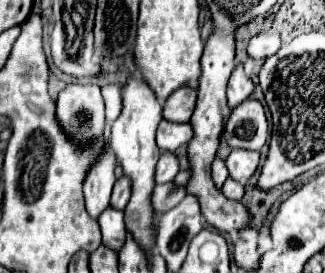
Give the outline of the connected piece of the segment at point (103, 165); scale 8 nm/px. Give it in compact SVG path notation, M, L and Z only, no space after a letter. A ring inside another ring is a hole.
M106 146L106 150L100 154L96 166L88 172L88 180L84 182L84 198L86 198L86 212L98 220L100 214L110 204L110 194L114 186L114 154Z

